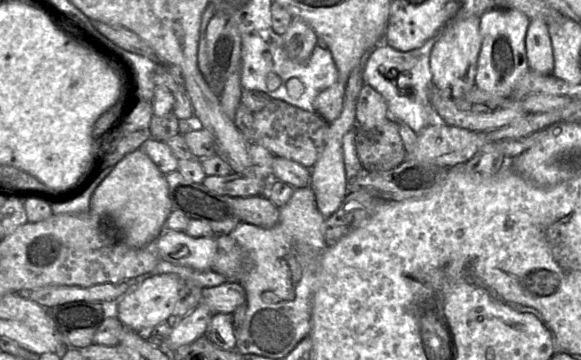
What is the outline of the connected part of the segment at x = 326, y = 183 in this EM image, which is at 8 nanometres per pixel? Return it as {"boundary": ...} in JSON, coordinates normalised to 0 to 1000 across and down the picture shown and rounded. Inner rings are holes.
{"boundary":[[[592,275],[589,308],[582,328],[568,342],[559,408],[535,469],[534,517],[540,531],[546,575],[561,606],[587,572],[601,533],[589,431],[589,381],[613,350],[613,283]]]}

